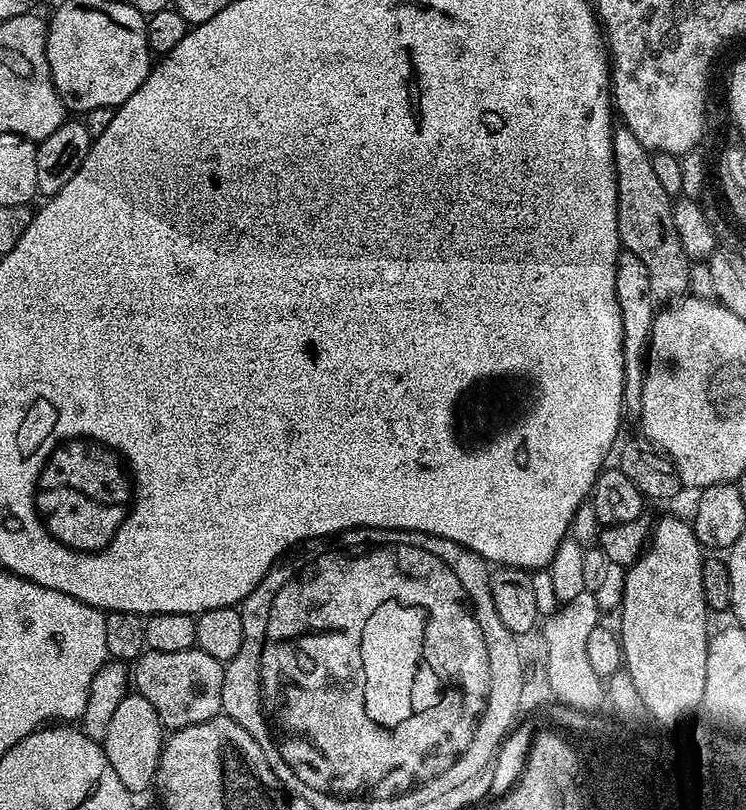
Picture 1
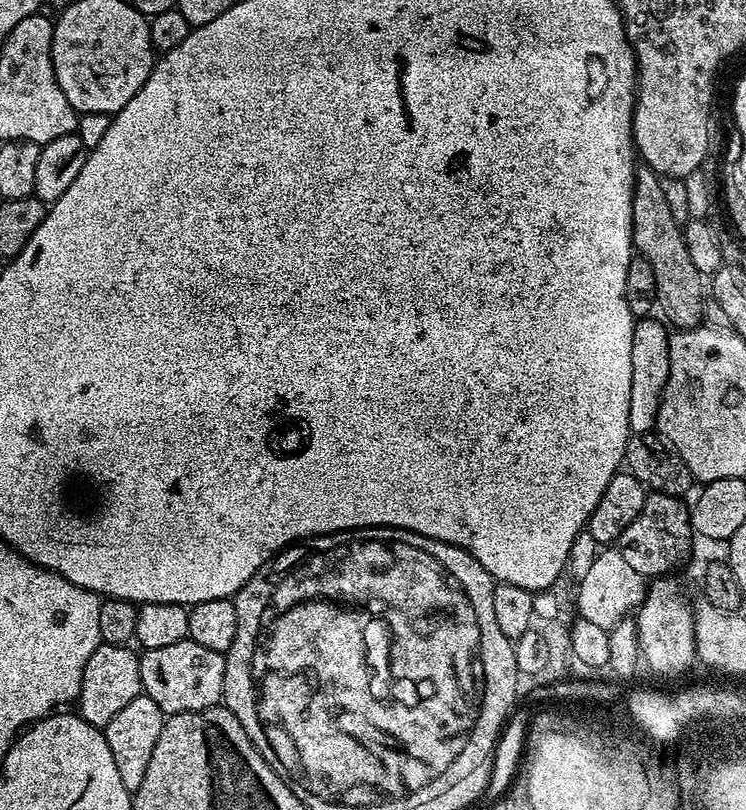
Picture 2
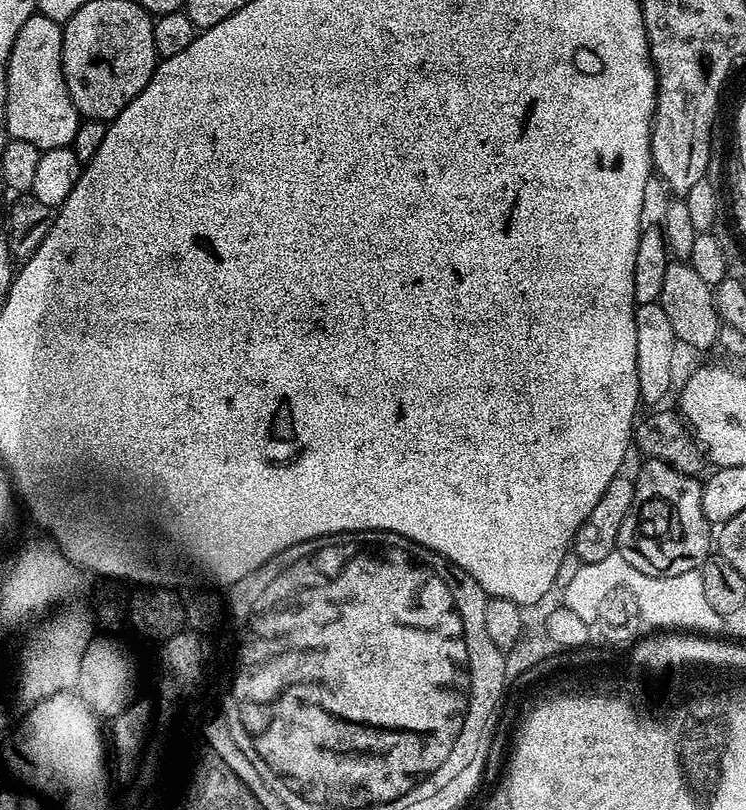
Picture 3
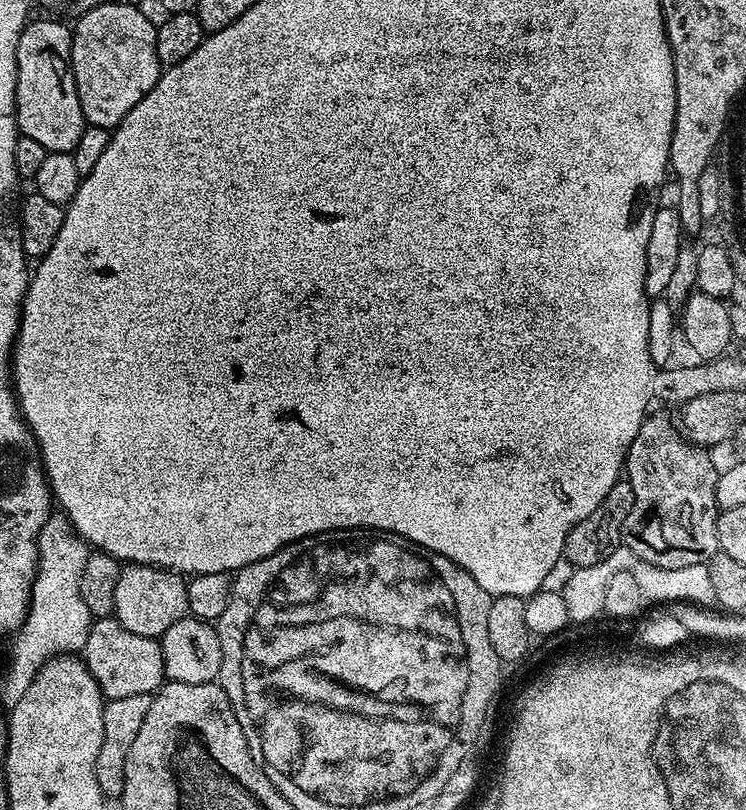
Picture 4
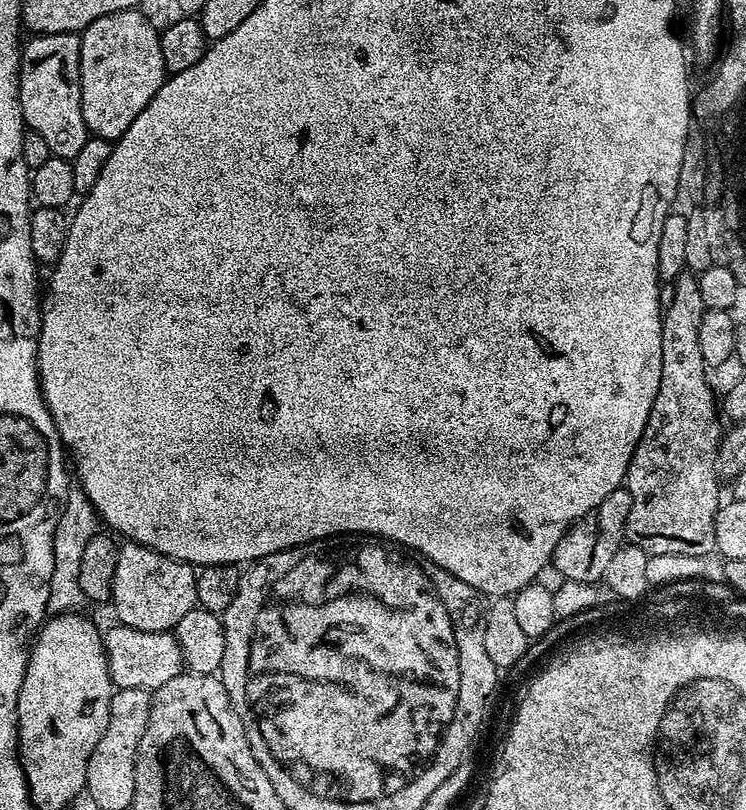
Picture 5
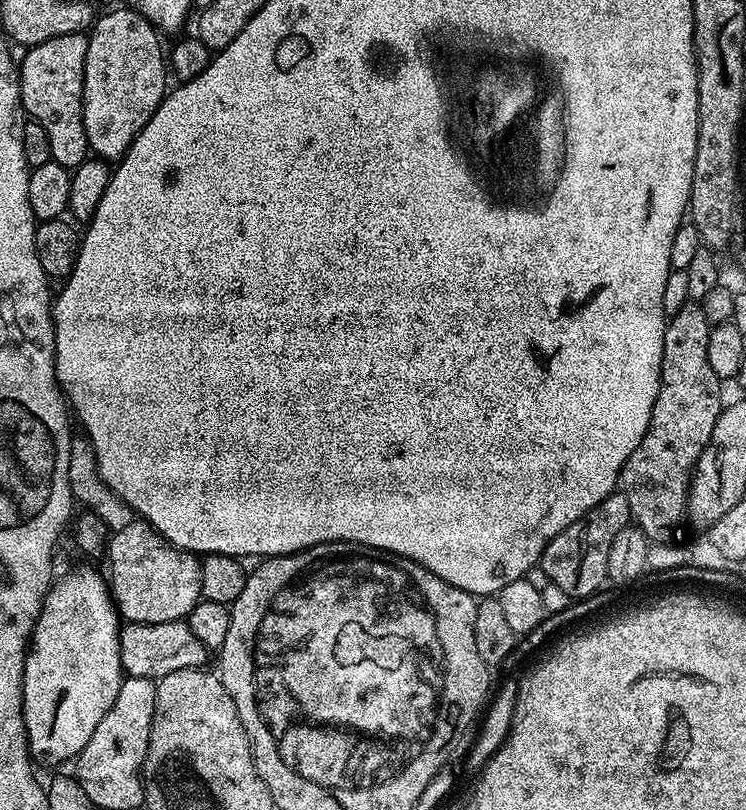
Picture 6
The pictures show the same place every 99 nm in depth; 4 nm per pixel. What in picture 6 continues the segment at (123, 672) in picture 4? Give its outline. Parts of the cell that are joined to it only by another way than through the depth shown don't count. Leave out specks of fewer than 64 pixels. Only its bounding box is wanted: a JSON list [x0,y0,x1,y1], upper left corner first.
[120,620,210,682]

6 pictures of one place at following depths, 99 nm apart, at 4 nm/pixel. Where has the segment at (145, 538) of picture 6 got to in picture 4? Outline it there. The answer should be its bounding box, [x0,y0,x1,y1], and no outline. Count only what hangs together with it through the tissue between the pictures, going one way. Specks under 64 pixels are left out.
[114,564,189,638]

